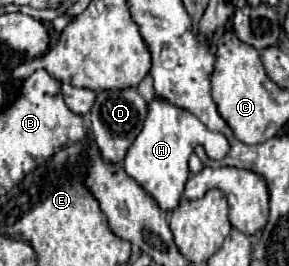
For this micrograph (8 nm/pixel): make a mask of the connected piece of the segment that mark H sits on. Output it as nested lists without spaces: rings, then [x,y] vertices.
[[[153,98],[147,104],[143,128],[125,154],[123,168],[159,202],[163,210],[175,210],[189,178],[187,160],[197,144],[203,144],[207,148],[207,154],[215,160],[221,160],[227,154],[227,138],[223,134],[209,132],[207,128],[203,128],[203,124],[191,112],[173,106],[163,98]]]

